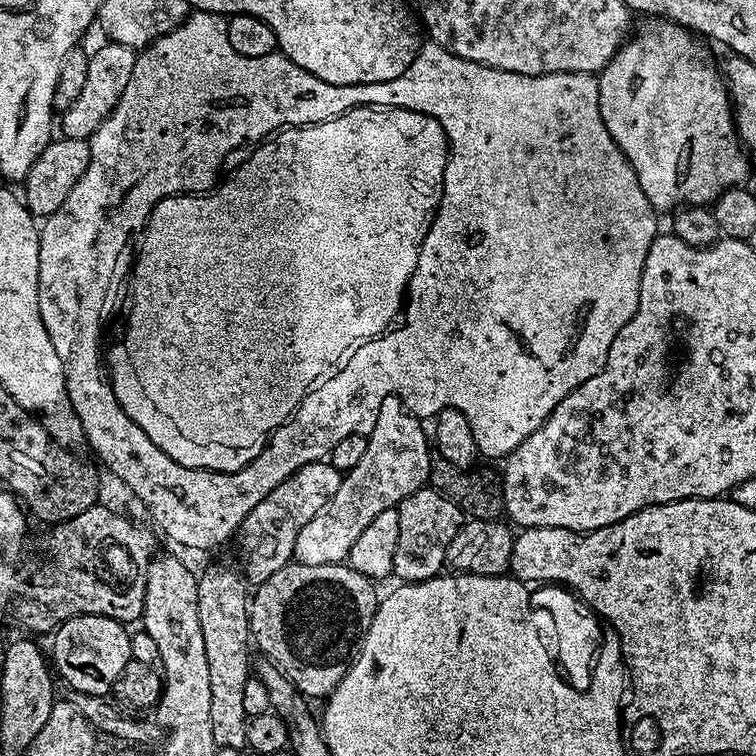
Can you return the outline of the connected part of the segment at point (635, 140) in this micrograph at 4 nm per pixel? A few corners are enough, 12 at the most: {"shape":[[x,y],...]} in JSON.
{"shape":[[648,18],[598,74],[657,213],[711,205],[749,157],[689,29]]}

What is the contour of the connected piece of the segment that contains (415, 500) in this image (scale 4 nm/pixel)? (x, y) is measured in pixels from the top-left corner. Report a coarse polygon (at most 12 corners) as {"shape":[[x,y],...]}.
{"shape":[[431,486],[398,506],[392,576],[441,575],[465,520]]}

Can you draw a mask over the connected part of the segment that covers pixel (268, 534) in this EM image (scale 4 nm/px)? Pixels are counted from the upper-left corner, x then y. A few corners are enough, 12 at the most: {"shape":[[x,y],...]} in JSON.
{"shape":[[307,464],[240,523],[246,580],[289,564],[298,530],[328,506],[342,474]]}

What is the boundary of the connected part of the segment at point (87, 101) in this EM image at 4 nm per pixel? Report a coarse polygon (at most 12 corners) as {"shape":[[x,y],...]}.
{"shape":[[104,42],[63,112],[63,139],[89,141],[118,106],[137,49]]}

